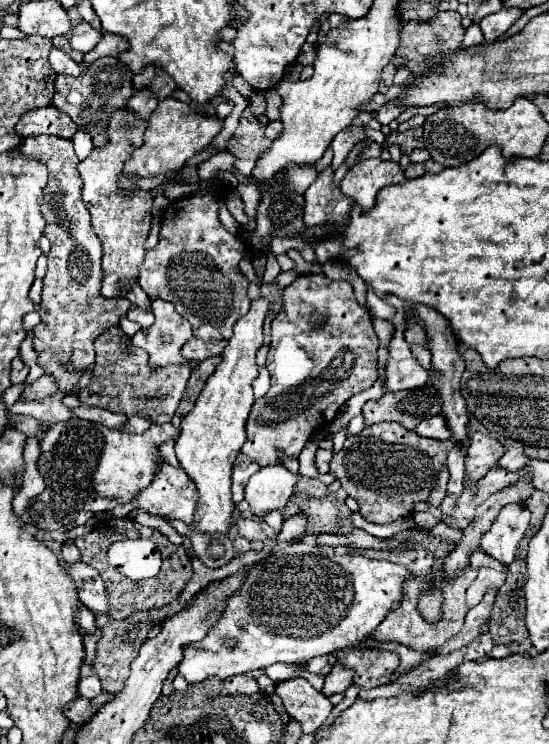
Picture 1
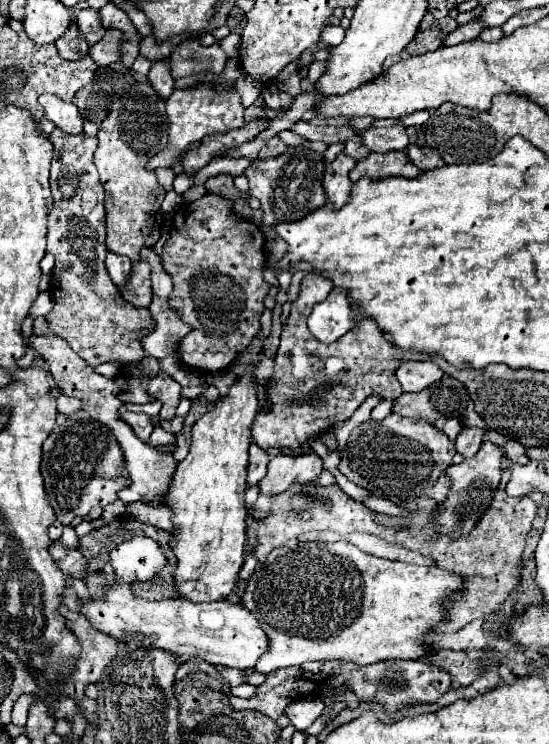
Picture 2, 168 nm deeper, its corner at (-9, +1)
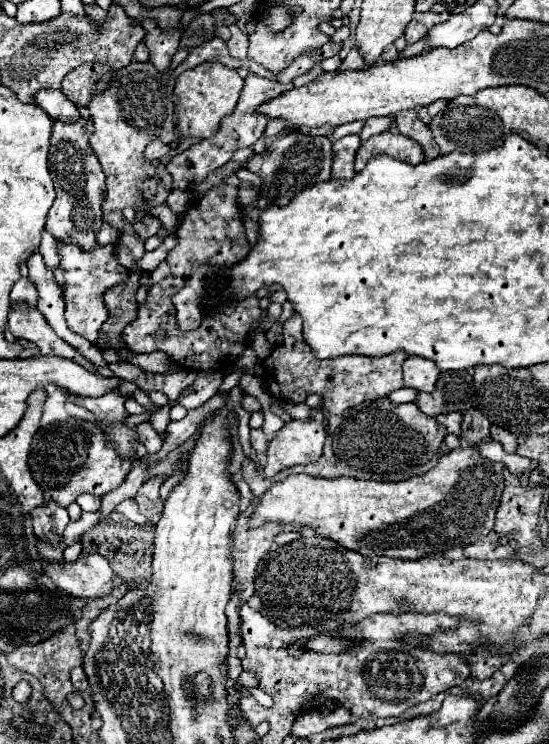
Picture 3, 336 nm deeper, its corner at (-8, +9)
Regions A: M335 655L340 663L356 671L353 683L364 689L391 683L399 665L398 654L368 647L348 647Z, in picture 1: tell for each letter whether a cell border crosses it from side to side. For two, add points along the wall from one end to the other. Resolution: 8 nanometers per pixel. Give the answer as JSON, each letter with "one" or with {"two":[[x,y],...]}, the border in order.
{"A":"one"}

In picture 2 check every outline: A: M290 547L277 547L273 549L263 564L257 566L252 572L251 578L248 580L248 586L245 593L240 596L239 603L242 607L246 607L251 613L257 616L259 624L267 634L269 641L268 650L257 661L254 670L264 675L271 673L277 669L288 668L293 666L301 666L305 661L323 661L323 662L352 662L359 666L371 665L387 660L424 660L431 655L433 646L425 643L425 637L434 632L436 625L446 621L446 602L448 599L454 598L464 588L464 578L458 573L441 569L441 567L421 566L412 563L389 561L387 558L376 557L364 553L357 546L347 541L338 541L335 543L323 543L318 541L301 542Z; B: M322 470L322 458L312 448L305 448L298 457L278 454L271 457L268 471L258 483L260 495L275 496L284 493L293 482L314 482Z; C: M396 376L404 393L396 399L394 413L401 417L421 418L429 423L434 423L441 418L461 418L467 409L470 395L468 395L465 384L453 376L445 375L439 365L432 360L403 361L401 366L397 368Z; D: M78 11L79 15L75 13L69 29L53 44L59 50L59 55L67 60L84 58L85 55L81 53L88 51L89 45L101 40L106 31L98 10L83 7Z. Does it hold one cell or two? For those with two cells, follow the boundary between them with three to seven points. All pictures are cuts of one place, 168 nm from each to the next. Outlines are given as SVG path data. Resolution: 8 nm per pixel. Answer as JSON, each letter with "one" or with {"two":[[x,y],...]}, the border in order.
{"A":"one","B":"one","C":{"two":[[445,375],[419,391],[404,392]]},"D":{"two":[[75,18],[81,37],[88,45]]}}

